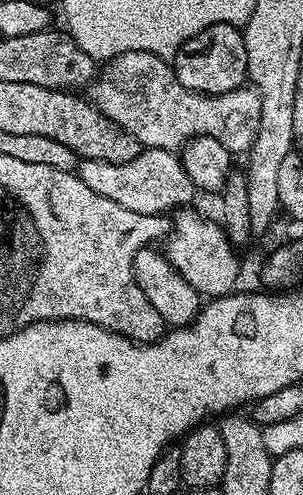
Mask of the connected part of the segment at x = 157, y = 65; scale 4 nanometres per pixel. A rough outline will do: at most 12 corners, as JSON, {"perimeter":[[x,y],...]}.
{"perimeter":[[151,52],[110,60],[91,103],[144,148],[250,152],[258,91],[202,95]]}

